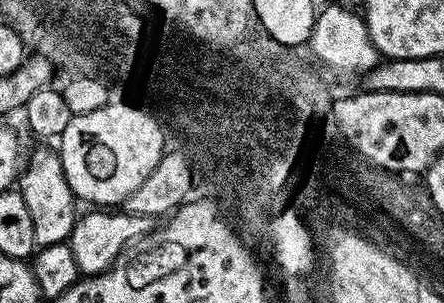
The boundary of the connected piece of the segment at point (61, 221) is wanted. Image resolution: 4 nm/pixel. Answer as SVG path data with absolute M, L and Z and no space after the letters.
M39 145L35 152L30 152L29 166L20 174L17 189L25 198L29 208L29 217L33 222L33 235L38 248L66 242L74 229L77 220L77 206L71 187L63 172L63 162L59 160L58 150L51 151L47 145Z

